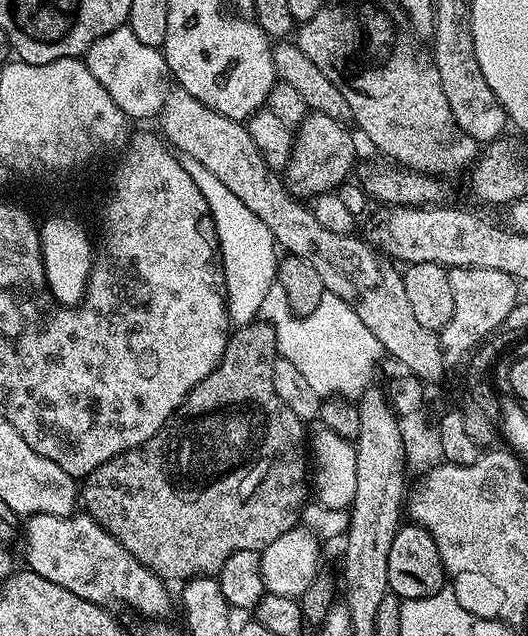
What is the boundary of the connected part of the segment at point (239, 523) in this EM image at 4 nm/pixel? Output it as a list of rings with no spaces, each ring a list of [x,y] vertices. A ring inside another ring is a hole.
[[[256,321],[245,327],[235,327],[230,332],[223,360],[217,369],[213,369],[205,381],[201,381],[187,394],[187,400],[176,409],[170,421],[156,435],[149,437],[149,441],[105,461],[82,480],[81,503],[83,507],[87,506],[84,507],[86,514],[93,516],[109,534],[121,541],[121,545],[125,545],[125,549],[129,549],[129,553],[133,553],[133,557],[137,557],[137,561],[141,561],[164,581],[186,581],[196,579],[198,575],[218,576],[221,565],[225,565],[233,553],[241,549],[262,553],[269,545],[273,545],[273,541],[277,541],[277,537],[281,537],[281,533],[289,533],[300,522],[299,514],[307,503],[307,495],[309,499],[308,432],[304,420],[299,419],[297,413],[293,413],[293,409],[289,409],[289,405],[279,399],[273,385],[273,361],[279,350],[278,336],[267,322]]]

